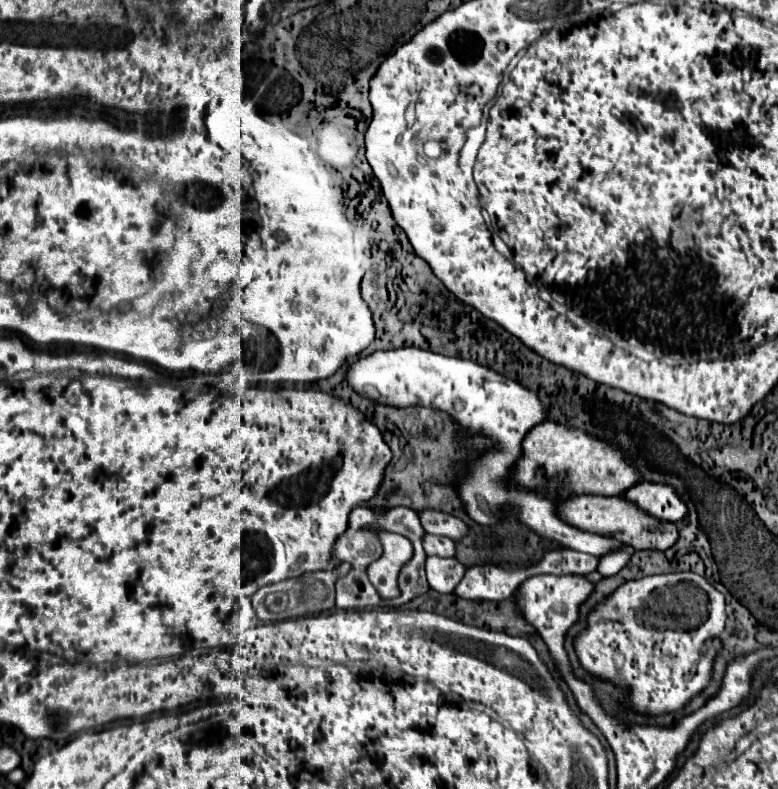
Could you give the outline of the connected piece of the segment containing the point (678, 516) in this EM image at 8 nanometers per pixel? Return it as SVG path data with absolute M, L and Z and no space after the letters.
M636 484L620 496L660 522L680 522L686 516L686 504L670 486L662 484Z

